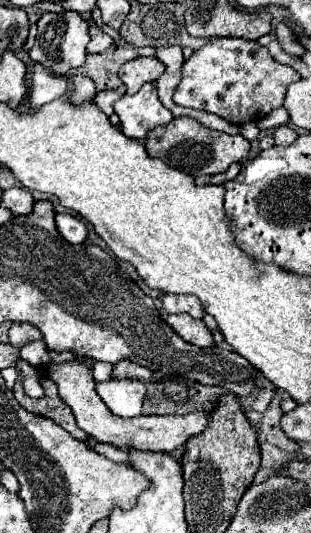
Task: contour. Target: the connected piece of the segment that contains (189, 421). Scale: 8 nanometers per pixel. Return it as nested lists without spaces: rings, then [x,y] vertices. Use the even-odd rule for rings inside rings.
[[[74,358],[72,362],[62,362],[62,364],[50,364],[48,366],[48,374],[52,376],[52,380],[58,386],[58,394],[60,398],[72,408],[78,426],[92,438],[96,438],[98,442],[108,442],[116,448],[126,448],[126,446],[134,446],[138,450],[164,450],[164,452],[176,452],[180,450],[188,438],[198,436],[206,424],[210,422],[210,410],[196,410],[190,414],[168,414],[168,416],[136,416],[136,418],[120,418],[114,416],[106,404],[102,402],[102,398],[96,394],[94,386],[94,376],[92,376],[92,360],[84,360],[84,358]]]

